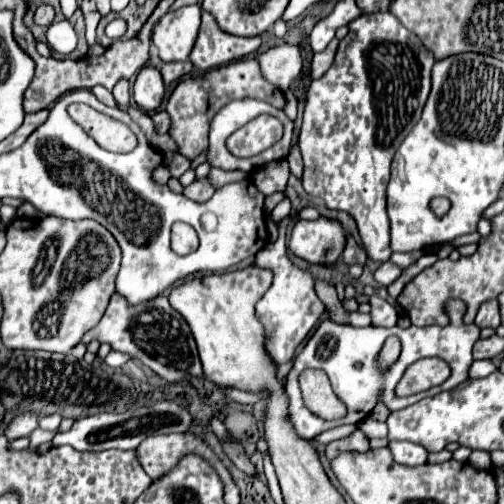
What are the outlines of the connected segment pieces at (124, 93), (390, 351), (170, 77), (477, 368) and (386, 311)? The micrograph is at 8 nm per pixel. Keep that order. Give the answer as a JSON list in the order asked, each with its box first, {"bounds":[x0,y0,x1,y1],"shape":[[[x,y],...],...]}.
[{"bounds":[112,78,130,106],"shape":[[[126,78],[122,82],[116,82],[112,94],[120,106],[130,106],[130,82]]]},{"bounds":[380,336,400,366],"shape":[[[390,336],[380,352],[380,362],[382,362],[382,366],[390,366],[392,362],[396,362],[398,356],[400,356],[400,342],[396,336]]]},{"bounds":[160,60,194,84],"shape":[[[184,60],[184,62],[166,62],[166,64],[160,68],[160,72],[162,72],[164,82],[166,82],[166,84],[172,84],[172,82],[184,78],[186,74],[190,74],[192,68],[194,68],[194,66],[192,66],[190,60]]]},{"bounds":[468,360,496,378],"shape":[[[476,360],[476,362],[470,366],[468,378],[484,378],[484,376],[492,374],[494,370],[496,370],[496,366],[492,364],[492,360]]]},{"bounds":[370,296,394,326],"shape":[[[372,296],[370,298],[372,304],[372,326],[394,326],[394,306],[390,306],[386,300]]]}]

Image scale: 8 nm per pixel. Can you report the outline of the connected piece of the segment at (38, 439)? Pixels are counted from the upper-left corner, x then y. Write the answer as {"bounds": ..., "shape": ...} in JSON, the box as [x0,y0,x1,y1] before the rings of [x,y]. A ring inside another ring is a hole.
{"bounds":[29,427,59,447],"shape":[[[38,427],[29,436],[30,446],[38,447],[42,443],[51,441],[58,432],[59,432],[58,429],[54,430],[54,432],[50,432],[42,430],[41,428]]]}

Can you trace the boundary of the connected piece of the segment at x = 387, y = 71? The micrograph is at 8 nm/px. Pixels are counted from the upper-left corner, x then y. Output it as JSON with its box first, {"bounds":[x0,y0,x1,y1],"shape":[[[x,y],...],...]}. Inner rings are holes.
{"bounds":[300,12,434,264],"shape":[[[390,12],[364,14],[348,24],[348,34],[342,38],[334,64],[320,78],[312,80],[302,114],[300,152],[304,158],[302,184],[310,196],[318,196],[328,208],[346,210],[354,216],[362,246],[368,258],[376,264],[390,260],[390,220],[386,214],[386,184],[390,180],[390,162],[406,134],[418,122],[426,98],[430,94],[430,70],[434,54],[426,50],[416,34],[410,34]]]}

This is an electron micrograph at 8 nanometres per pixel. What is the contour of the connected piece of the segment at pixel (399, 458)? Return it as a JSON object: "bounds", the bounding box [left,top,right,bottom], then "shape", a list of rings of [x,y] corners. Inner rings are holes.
{"bounds":[388,442,428,466],"shape":[[[390,442],[388,446],[392,450],[394,460],[404,466],[418,466],[418,464],[424,464],[428,458],[426,448],[414,442]]]}

